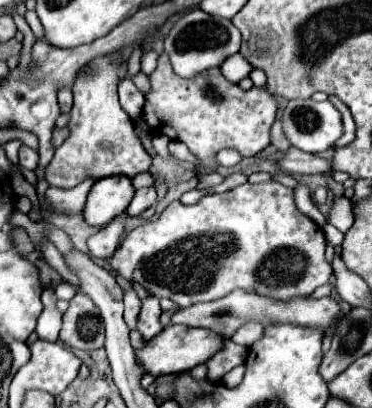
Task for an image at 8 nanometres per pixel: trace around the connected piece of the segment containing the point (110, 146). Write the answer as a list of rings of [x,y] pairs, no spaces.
[[[119,53],[113,55],[101,55],[99,59],[89,61],[81,71],[79,77],[73,83],[73,95],[75,95],[75,103],[71,109],[71,121],[69,121],[69,131],[71,135],[67,137],[67,141],[55,149],[55,155],[51,159],[51,163],[45,169],[45,179],[49,185],[53,187],[75,187],[77,183],[81,183],[85,177],[111,177],[111,175],[127,175],[127,177],[135,177],[137,173],[149,171],[151,167],[151,157],[147,155],[147,151],[143,149],[141,141],[135,135],[135,125],[129,119],[127,113],[123,113],[119,99],[117,99],[117,85],[121,79],[127,77],[127,65],[121,61]]]

